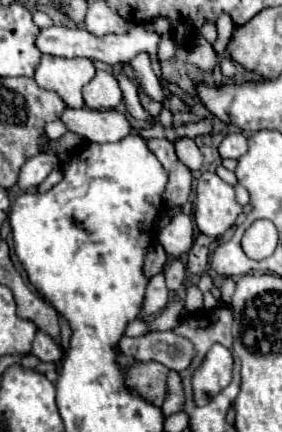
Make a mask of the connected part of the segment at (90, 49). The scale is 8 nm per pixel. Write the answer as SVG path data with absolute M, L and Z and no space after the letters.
M52 25L52 27L46 27L46 29L40 29L38 37L36 37L36 47L40 53L46 53L46 55L54 55L54 57L66 57L66 59L72 59L72 57L86 57L86 59L92 59L92 61L104 61L108 65L114 65L118 61L130 61L136 53L140 51L148 51L150 53L150 59L152 59L152 67L156 71L156 75L160 84L170 90L175 96L182 101L188 99L187 93L181 90L175 83L166 81L160 74L160 65L156 61L156 49L158 49L158 41L160 37L146 29L146 25L132 25L128 29L128 33L124 35L94 35L90 33L88 29L84 27L58 27L58 25Z

